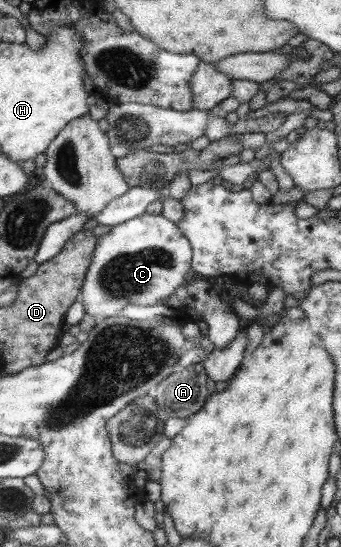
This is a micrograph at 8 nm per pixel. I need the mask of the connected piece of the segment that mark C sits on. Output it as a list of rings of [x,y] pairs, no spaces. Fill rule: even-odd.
[[[144,212],[114,225],[100,237],[79,300],[85,306],[85,313],[94,318],[118,315],[129,305],[154,305],[178,291],[190,268],[191,243],[178,225],[161,214]]]

